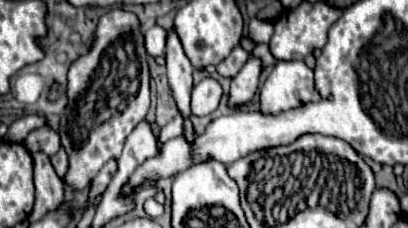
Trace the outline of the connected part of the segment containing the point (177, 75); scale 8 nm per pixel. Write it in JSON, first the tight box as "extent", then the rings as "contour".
{"extent":[166,28,194,136],"contour":[[[174,28],[168,30],[166,38],[166,68],[168,68],[168,80],[170,88],[174,92],[178,110],[184,116],[184,136],[194,136],[192,124],[190,124],[190,92],[192,92],[192,64],[180,44],[178,34]]]}

